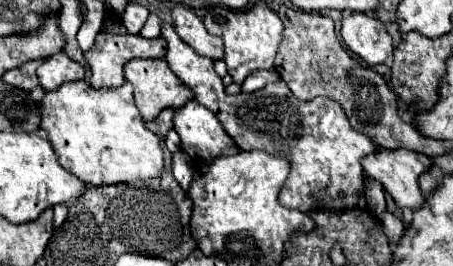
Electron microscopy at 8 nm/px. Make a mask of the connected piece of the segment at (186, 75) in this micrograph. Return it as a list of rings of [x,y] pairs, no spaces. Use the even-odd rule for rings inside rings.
[[[168,23],[162,25],[162,35],[168,41],[166,61],[170,69],[194,91],[196,101],[218,117],[224,131],[234,137],[238,149],[258,149],[290,159],[290,175],[278,195],[278,201],[284,207],[308,213],[320,209],[344,211],[358,205],[358,197],[364,191],[360,161],[378,147],[366,135],[350,127],[338,103],[328,97],[300,101],[284,81],[270,83],[250,95],[242,93],[242,97],[228,97],[222,79],[214,71],[212,59],[196,55]]]

